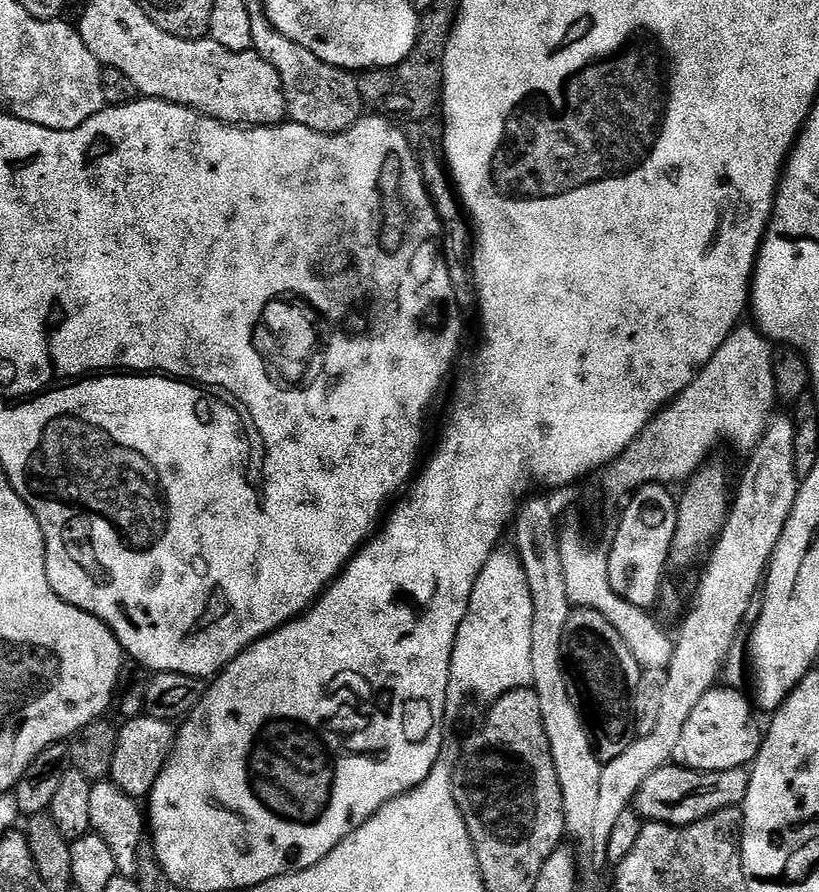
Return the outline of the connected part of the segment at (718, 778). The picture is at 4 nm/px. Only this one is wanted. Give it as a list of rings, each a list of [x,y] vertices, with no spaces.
[[[669,762],[663,768],[654,770],[654,774],[650,774],[646,782],[642,782],[642,786],[636,791],[634,808],[648,822],[669,826],[694,824],[723,808],[743,805],[751,777],[752,773],[747,767],[703,772],[698,768]]]

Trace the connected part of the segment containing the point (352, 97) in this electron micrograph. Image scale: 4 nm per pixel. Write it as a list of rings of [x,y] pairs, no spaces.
[[[299,46],[288,48],[281,50],[281,60],[278,60],[289,100],[286,106],[287,115],[295,123],[329,134],[346,132],[353,128],[362,119],[366,108],[364,95],[360,92],[361,81],[357,77],[355,80],[352,77],[355,75],[349,69],[335,68],[333,64],[322,62],[310,50]]]

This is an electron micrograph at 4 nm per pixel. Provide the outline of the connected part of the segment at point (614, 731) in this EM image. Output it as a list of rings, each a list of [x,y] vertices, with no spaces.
[[[576,610],[566,622],[564,635],[564,654],[566,667],[574,681],[574,692],[582,705],[586,723],[594,737],[594,747],[601,761],[618,758],[632,741],[637,739],[638,731],[632,725],[634,716],[634,696],[630,691],[630,676],[624,673],[623,658],[625,649],[618,630],[595,610]]]

